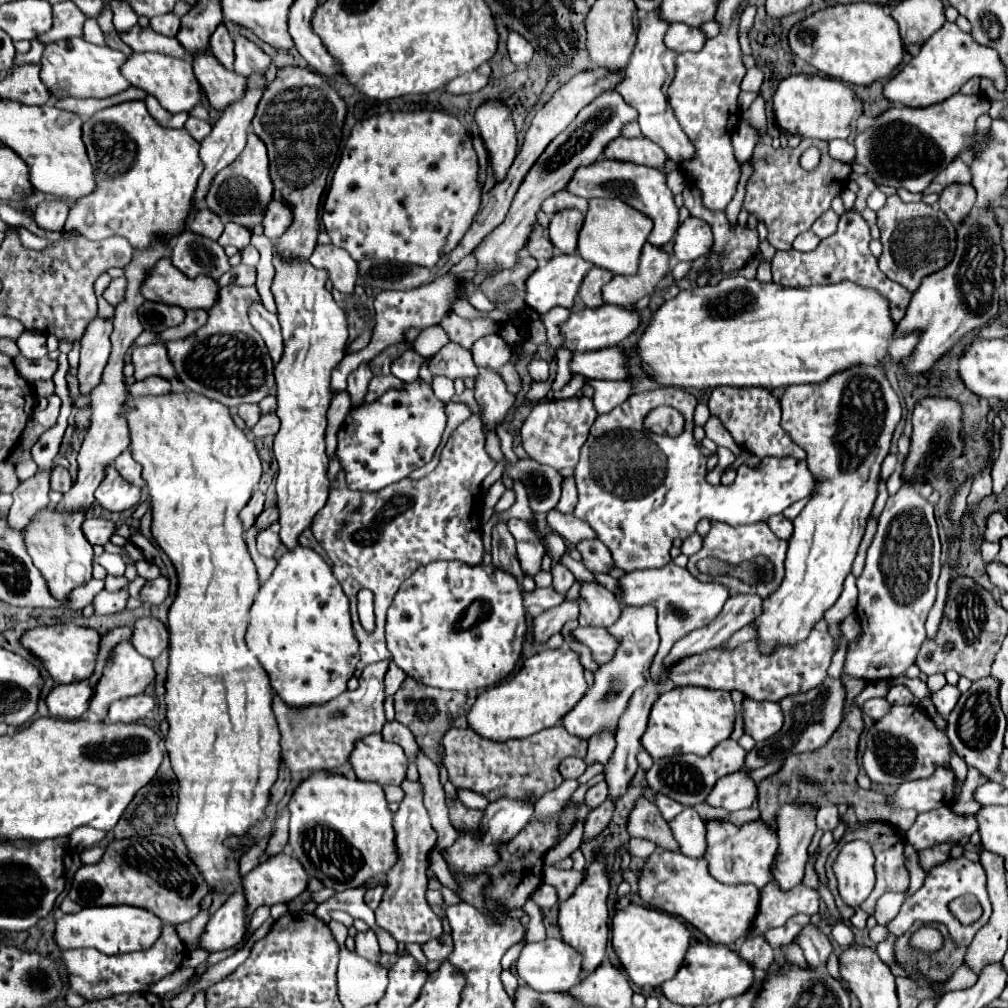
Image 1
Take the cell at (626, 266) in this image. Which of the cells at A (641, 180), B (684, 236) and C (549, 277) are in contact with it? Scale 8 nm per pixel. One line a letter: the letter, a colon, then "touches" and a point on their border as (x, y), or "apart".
A: touches (632, 207)
B: apart
C: touches (585, 259)

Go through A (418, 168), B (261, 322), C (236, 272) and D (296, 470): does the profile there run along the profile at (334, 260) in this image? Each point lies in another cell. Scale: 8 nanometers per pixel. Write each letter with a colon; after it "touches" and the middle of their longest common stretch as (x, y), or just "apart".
A: touches (341, 248)
B: apart
C: apart
D: touches (319, 268)

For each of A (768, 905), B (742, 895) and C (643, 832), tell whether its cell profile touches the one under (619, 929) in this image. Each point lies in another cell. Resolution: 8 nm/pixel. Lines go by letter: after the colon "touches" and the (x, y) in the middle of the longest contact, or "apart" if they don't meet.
A: apart
B: touches (668, 913)
C: apart

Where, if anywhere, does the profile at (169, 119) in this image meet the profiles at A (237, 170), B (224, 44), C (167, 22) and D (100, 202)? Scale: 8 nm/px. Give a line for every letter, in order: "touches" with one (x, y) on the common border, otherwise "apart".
A: apart
B: apart
C: apart
D: touches (157, 120)

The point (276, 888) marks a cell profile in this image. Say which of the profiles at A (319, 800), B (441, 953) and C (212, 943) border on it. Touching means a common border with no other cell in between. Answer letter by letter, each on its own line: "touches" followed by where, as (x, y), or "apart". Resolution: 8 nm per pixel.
A: touches (299, 862)
B: apart
C: touches (243, 909)

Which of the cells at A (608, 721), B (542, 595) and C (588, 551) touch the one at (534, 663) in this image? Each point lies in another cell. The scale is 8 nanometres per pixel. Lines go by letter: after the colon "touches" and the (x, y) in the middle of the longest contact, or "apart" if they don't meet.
A: touches (573, 705)
B: apart
C: apart

